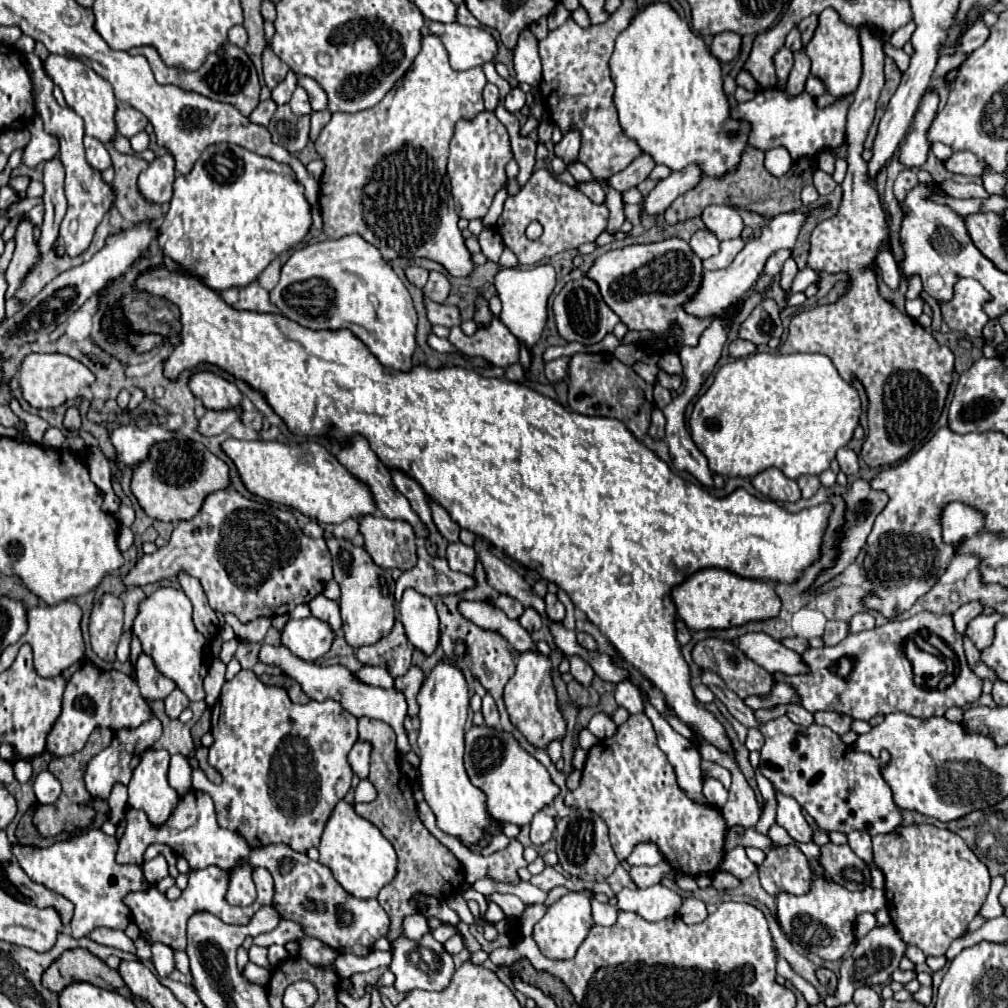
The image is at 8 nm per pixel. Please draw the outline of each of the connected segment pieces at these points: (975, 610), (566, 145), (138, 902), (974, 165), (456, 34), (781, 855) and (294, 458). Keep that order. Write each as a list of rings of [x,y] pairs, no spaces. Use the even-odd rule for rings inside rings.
[[[968,601],[968,603],[964,603],[964,605],[954,613],[954,625],[956,625],[956,631],[964,633],[968,621],[974,619],[976,615],[980,615],[982,609],[984,609],[984,605],[982,605],[980,601]]]
[[[572,127],[572,129],[560,139],[560,143],[554,145],[554,153],[556,153],[558,157],[562,157],[566,163],[570,163],[570,161],[574,161],[576,155],[578,155],[580,141],[582,141],[580,131],[578,131],[576,127]]]
[[[210,865],[206,869],[198,869],[198,871],[190,871],[190,879],[188,879],[188,887],[182,891],[180,899],[170,901],[166,897],[166,893],[162,893],[160,889],[156,889],[156,885],[150,885],[148,889],[142,891],[134,891],[128,893],[124,897],[126,907],[132,911],[132,919],[140,929],[140,935],[148,941],[148,943],[164,943],[174,951],[186,951],[186,921],[200,911],[208,911],[208,913],[216,913],[218,919],[222,919],[224,923],[230,925],[246,925],[250,921],[250,917],[262,907],[262,905],[272,905],[272,897],[274,897],[274,881],[272,875],[265,868],[256,868],[253,870],[252,878],[258,897],[252,905],[248,907],[234,907],[228,905],[226,901],[226,887],[228,887],[228,871],[222,871],[216,865]]]
[[[968,151],[952,153],[952,157],[942,161],[942,165],[950,173],[962,173],[962,175],[974,175],[974,177],[980,177],[984,173],[984,165],[980,165],[980,161],[976,161],[976,157]]]
[[[430,23],[430,33],[438,35],[450,55],[450,65],[456,71],[472,69],[492,61],[498,53],[496,39],[486,27],[464,27],[460,23]]]
[[[776,847],[768,851],[768,857],[758,867],[760,885],[772,897],[776,893],[806,893],[808,891],[808,877],[812,875],[812,867],[806,855],[794,847]]]
[[[226,439],[222,451],[234,461],[238,475],[250,493],[292,507],[318,523],[342,523],[350,517],[356,519],[376,511],[368,487],[350,475],[318,441],[304,441],[302,445],[290,447],[278,441]]]

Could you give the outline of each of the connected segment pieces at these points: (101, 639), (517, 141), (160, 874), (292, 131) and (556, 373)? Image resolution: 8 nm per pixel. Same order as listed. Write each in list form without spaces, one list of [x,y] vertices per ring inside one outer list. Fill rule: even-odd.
[[[110,593],[92,607],[90,615],[90,645],[92,651],[106,663],[116,661],[116,647],[122,637],[122,601]]]
[[[514,123],[508,127],[510,133],[510,141],[512,141],[512,151],[514,151],[514,159],[520,165],[520,173],[518,173],[518,185],[524,187],[526,181],[530,179],[532,171],[534,171],[534,163],[536,163],[536,141],[530,137],[522,137],[520,135],[520,125]]]
[[[156,857],[152,861],[146,861],[142,865],[142,871],[144,871],[144,877],[148,883],[158,883],[160,879],[164,879],[168,875],[168,865],[166,865],[164,857]]]
[[[280,105],[268,125],[268,131],[276,145],[282,145],[288,153],[298,153],[308,143],[310,115],[298,117],[290,111],[290,105]]]
[[[560,357],[560,359],[554,359],[554,361],[546,363],[546,379],[550,383],[562,379],[566,375],[566,367],[568,367],[568,357]]]

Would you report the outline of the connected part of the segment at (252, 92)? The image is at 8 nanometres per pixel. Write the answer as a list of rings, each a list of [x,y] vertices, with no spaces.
[[[226,43],[224,47],[220,47],[216,53],[210,53],[208,59],[204,61],[204,65],[198,71],[192,73],[180,73],[180,69],[172,69],[168,65],[164,65],[164,61],[160,59],[158,51],[154,47],[134,47],[130,51],[132,55],[144,55],[150,61],[150,67],[154,71],[154,77],[158,83],[170,83],[170,85],[178,85],[182,89],[188,91],[196,91],[202,93],[214,101],[222,101],[222,103],[230,103],[234,105],[240,113],[244,113],[246,117],[256,109],[258,95],[260,95],[260,83],[258,83],[258,75],[256,69],[250,61],[250,57],[244,53],[244,49]]]

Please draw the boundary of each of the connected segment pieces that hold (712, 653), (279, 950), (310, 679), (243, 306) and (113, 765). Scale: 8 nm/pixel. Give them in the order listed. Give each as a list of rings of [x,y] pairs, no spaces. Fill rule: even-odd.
[[[706,637],[706,639],[698,641],[692,649],[692,659],[694,659],[696,665],[718,673],[724,679],[724,683],[742,699],[748,697],[748,695],[766,695],[774,687],[772,675],[766,669],[756,665],[752,659],[748,659],[736,645],[732,645],[728,641],[722,641],[718,637]]]
[[[272,945],[268,949],[268,959],[270,959],[272,967],[278,967],[278,965],[282,965],[288,959],[288,951],[282,945]]]
[[[262,643],[260,647],[260,661],[266,665],[276,665],[280,667],[288,677],[292,677],[294,681],[300,683],[302,691],[314,699],[314,701],[338,701],[348,713],[352,713],[354,717],[372,717],[372,719],[380,719],[384,723],[388,723],[396,735],[398,735],[398,753],[406,755],[410,753],[410,743],[408,743],[408,735],[404,731],[404,719],[406,719],[406,699],[400,691],[396,689],[380,689],[380,687],[370,687],[360,683],[352,671],[348,671],[342,665],[332,665],[332,667],[324,667],[318,663],[308,663],[298,659],[296,655],[292,655],[284,645],[266,645]]]
[[[252,281],[250,285],[240,289],[240,299],[232,305],[238,311],[260,311],[260,313],[280,313],[276,305],[268,301],[268,291],[258,283]]]
[[[158,719],[146,721],[146,723],[140,725],[138,729],[120,729],[120,731],[116,731],[110,747],[104,749],[102,753],[98,753],[96,757],[92,757],[92,761],[88,763],[84,781],[90,795],[92,795],[94,799],[108,800],[114,784],[122,783],[128,786],[133,773],[133,770],[128,767],[128,765],[130,765],[130,759],[132,759],[134,755],[144,753],[146,749],[150,749],[150,747],[158,741],[160,735],[162,735],[162,725],[160,725]]]

